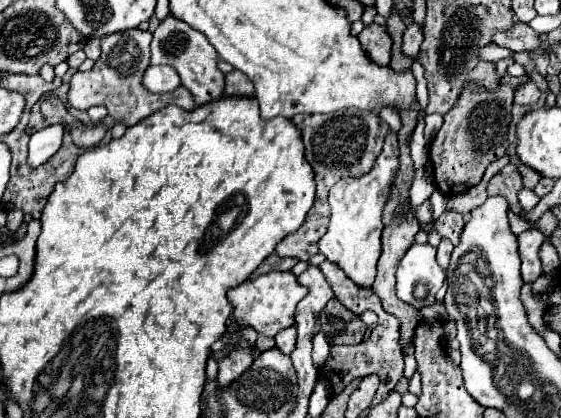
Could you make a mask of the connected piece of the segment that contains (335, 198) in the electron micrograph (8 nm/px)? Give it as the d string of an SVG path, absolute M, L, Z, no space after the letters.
M389 132L389 140L383 144L383 152L379 154L373 170L361 178L341 178L329 192L331 206L331 222L325 236L319 240L319 252L347 274L347 278L361 284L361 288L371 288L375 280L377 260L381 256L381 212L391 192L393 178L399 170L399 146L397 134Z

